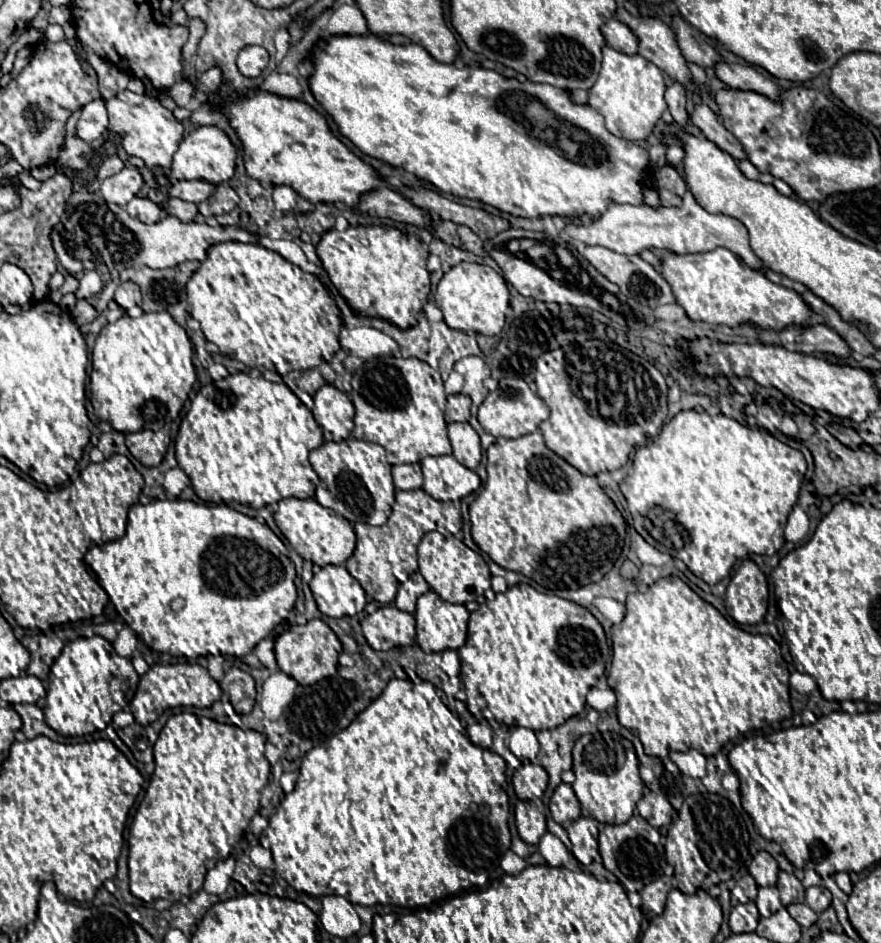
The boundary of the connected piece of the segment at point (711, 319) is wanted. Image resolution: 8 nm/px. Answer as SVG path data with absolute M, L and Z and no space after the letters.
M716 247L706 253L668 255L660 261L660 275L672 287L676 303L692 321L738 327L752 321L764 329L784 329L786 325L806 325L812 315L802 297L764 275L752 271L730 249Z

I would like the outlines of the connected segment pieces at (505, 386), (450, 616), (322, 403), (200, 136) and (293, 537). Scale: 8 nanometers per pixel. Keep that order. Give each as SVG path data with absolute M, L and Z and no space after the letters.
M504 377L496 391L490 391L478 409L480 425L492 433L494 437L522 437L526 433L534 433L542 421L550 415L548 405L528 387L528 383L520 377Z
M434 591L418 597L416 603L416 641L424 653L460 649L468 635L468 611L464 605L442 601Z
M322 385L314 395L314 419L328 441L344 441L354 429L354 405L334 385Z
M196 127L192 133L188 133L178 151L172 157L172 167L170 175L178 181L182 179L202 179L208 183L228 183L230 177L234 175L234 159L236 159L236 149L232 147L230 139L226 133L218 127Z
M288 497L278 501L278 511L274 521L288 543L298 551L300 557L324 567L324 565L344 565L350 553L354 553L356 535L352 525L332 509L322 507L316 499L296 499Z

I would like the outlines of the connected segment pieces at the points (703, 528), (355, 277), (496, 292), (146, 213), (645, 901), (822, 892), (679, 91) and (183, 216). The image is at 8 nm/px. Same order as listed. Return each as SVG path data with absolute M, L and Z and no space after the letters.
M680 411L662 427L654 443L636 449L632 475L620 481L626 499L617 507L631 514L632 526L643 524L660 551L682 559L696 577L716 585L738 559L752 553L774 555L782 547L786 519L798 499L806 470L804 455L772 437L766 429L744 427L722 413L712 417L698 411Z
M348 227L346 231L330 229L322 233L320 243L316 245L316 253L326 269L330 271L330 281L336 285L340 295L346 299L352 311L364 317L378 317L390 321L398 329L410 329L418 323L418 313L430 293L430 275L426 271L428 251L424 249L422 241L414 235L406 235L398 229L384 229L384 227Z
M460 263L448 273L444 273L434 299L444 313L444 321L448 327L464 333L480 333L490 337L498 335L504 327L504 313L508 309L510 293L504 277L498 275L492 267L478 263Z
M134 197L126 205L126 211L130 217L140 219L142 223L156 223L160 219L160 207L156 203L152 203L150 199L144 199L144 197Z
M665 876L662 878L658 877L658 879L652 881L650 885L646 885L646 887L640 891L640 897L642 897L642 911L660 915L660 913L664 911L664 903L666 903L668 893L671 889L672 885L670 879Z
M808 887L806 889L806 905L814 909L816 913L822 913L826 907L830 907L832 895L826 887Z
M674 81L668 89L666 89L666 103L668 109L674 117L674 121L684 127L684 123L688 121L688 113L686 113L686 89L682 83Z
M170 199L168 201L168 213L178 217L180 221L192 221L198 213L198 207L194 203L188 203L182 199Z

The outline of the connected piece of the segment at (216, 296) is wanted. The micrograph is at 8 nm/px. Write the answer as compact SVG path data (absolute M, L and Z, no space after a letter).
M218 243L208 249L206 261L194 271L186 283L190 315L200 323L200 329L208 341L218 345L222 355L244 363L246 367L257 368L261 372L270 370L286 375L292 371L314 369L340 349L338 335L342 329L340 309L326 287L300 267L286 261L276 251L270 251L254 243Z

